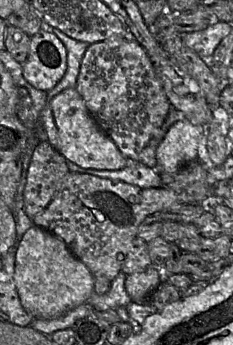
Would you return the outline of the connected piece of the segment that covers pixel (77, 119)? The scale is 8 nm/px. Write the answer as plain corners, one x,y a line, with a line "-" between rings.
76,87
67,88
52,98
40,117
48,142
68,161
83,168
98,170
119,170
126,166
127,158
98,126

